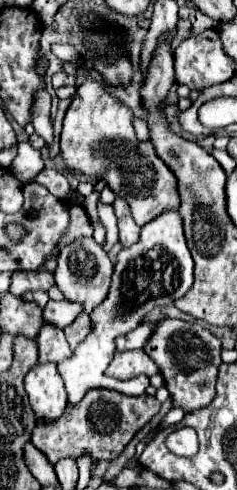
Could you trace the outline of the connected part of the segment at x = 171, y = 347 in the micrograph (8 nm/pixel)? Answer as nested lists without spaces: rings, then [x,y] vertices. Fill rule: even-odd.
[[[163,319],[157,325],[153,337],[147,341],[145,351],[159,365],[167,383],[165,387],[173,399],[173,407],[179,407],[185,413],[193,413],[213,403],[217,369],[221,365],[221,341],[209,329],[181,319]]]

